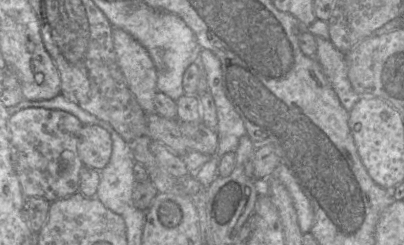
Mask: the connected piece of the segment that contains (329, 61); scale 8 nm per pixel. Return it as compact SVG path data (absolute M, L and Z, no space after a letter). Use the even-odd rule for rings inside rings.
M315 37L317 50L314 57L322 67L322 70L339 98L342 106L350 111L359 100L348 79L348 69L345 61L345 53L339 51L330 41L322 37Z

